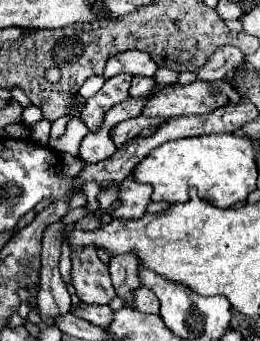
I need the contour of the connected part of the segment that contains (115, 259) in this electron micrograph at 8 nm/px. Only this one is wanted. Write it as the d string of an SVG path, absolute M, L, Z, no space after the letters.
M132 254L112 256L110 258L110 278L116 288L116 294L124 300L124 306L134 306L132 292L140 288L138 282L138 260Z

